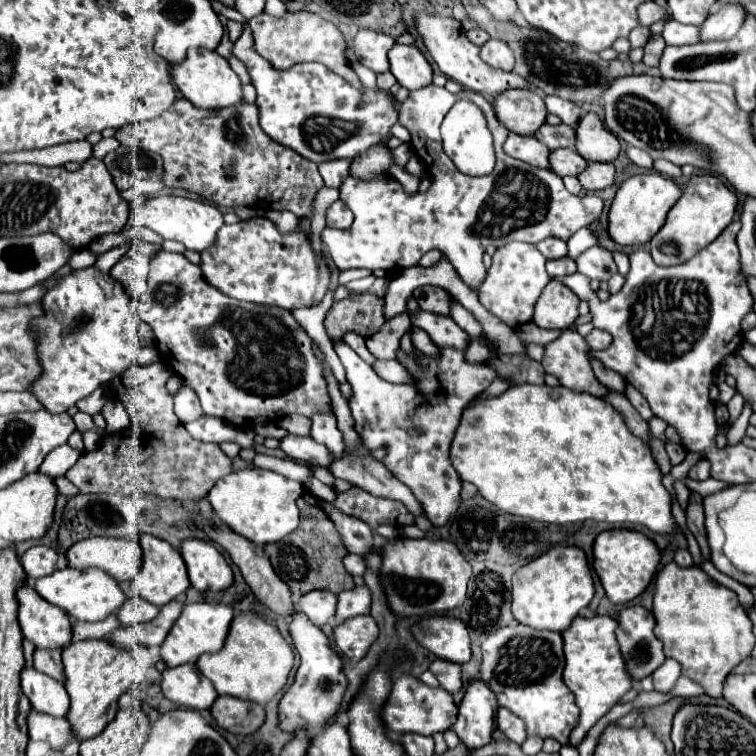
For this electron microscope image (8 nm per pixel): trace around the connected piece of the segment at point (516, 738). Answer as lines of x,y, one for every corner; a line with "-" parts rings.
506,707
498,709
498,727
508,735
508,739
512,739
518,745
522,745
528,737
526,723
522,723
522,719
518,719
518,715
514,715
512,711
506,711

